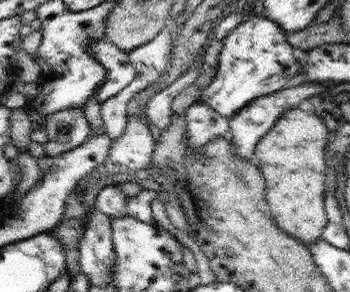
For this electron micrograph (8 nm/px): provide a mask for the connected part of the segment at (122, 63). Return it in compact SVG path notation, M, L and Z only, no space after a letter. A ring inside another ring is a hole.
M106 37L94 42L89 51L96 61L107 70L107 83L104 83L98 90L98 99L102 103L106 98L112 97L124 89L124 86L134 79L136 68L129 62L129 55Z

